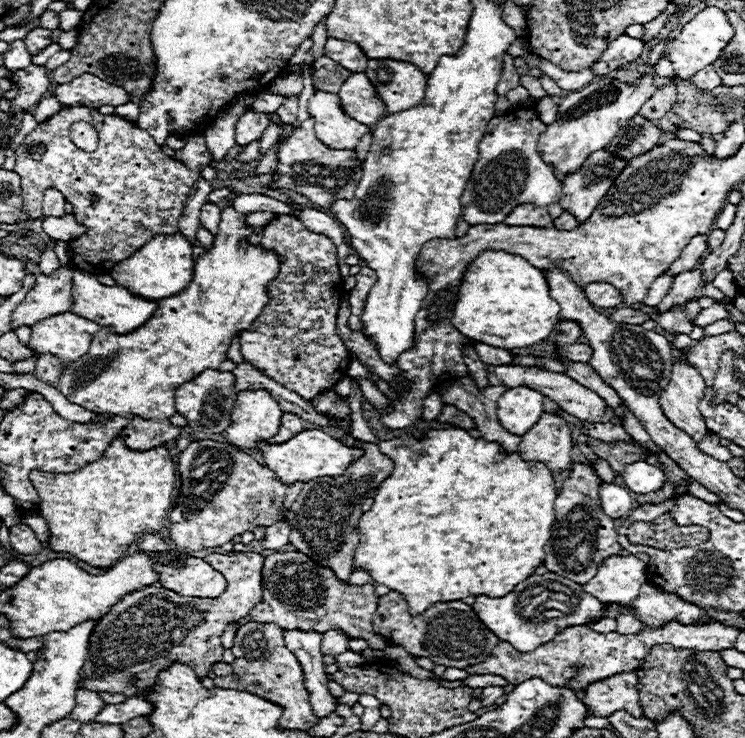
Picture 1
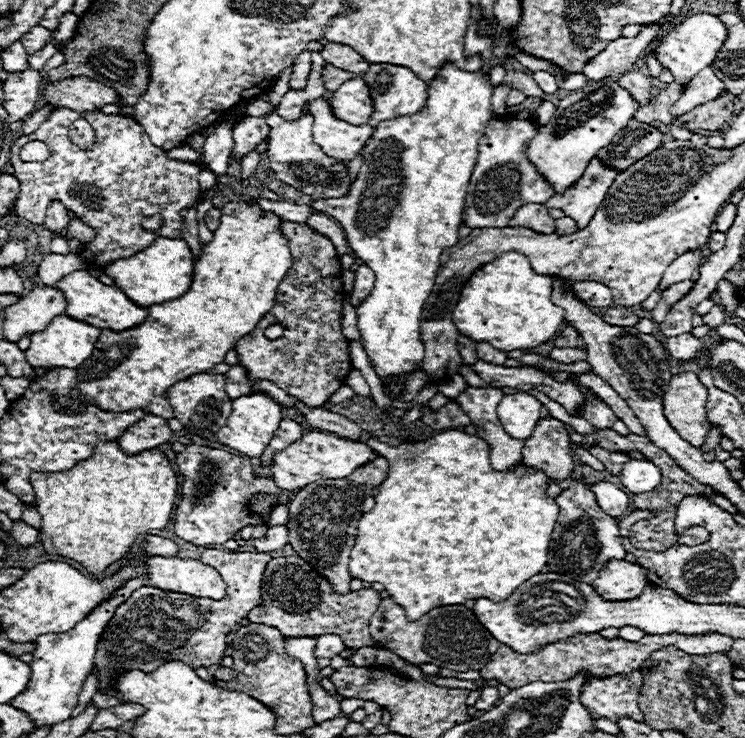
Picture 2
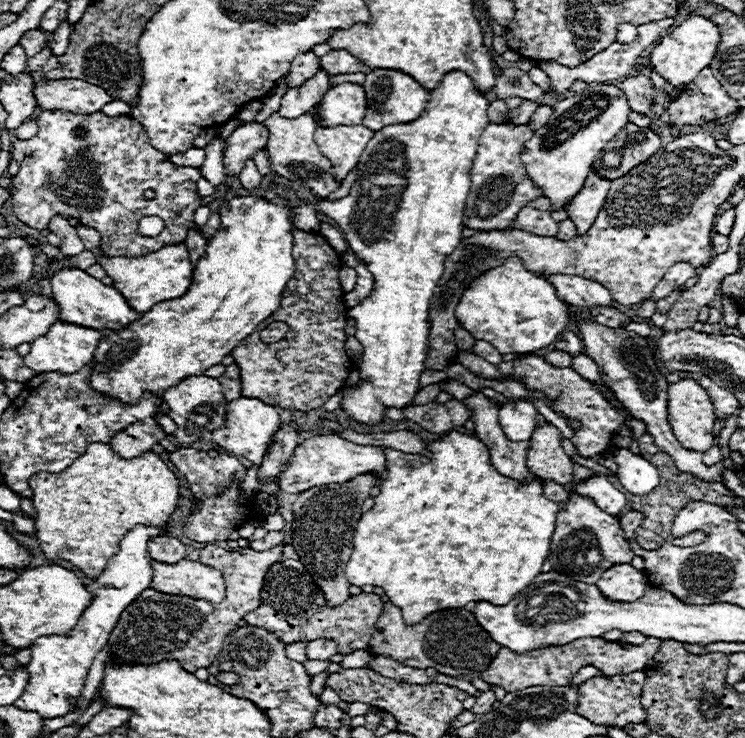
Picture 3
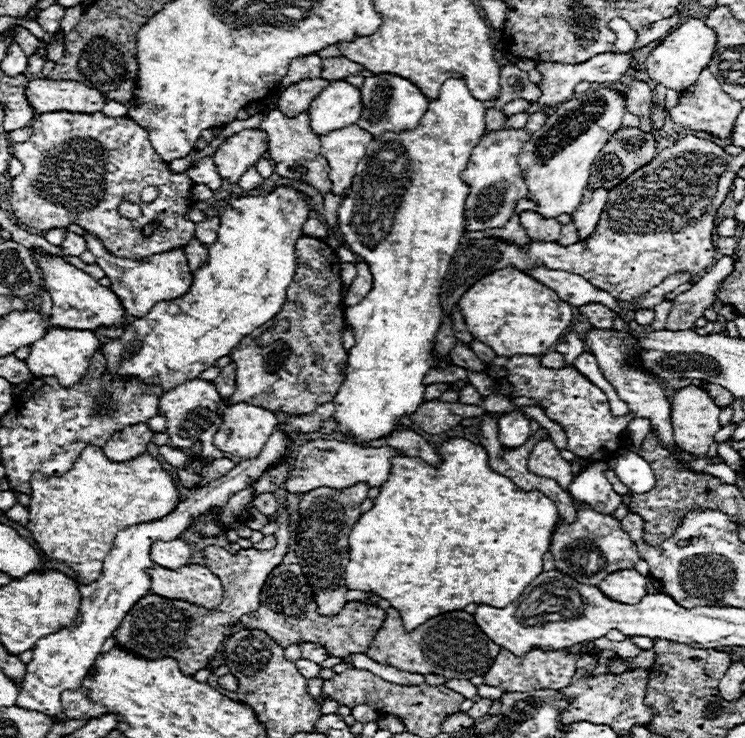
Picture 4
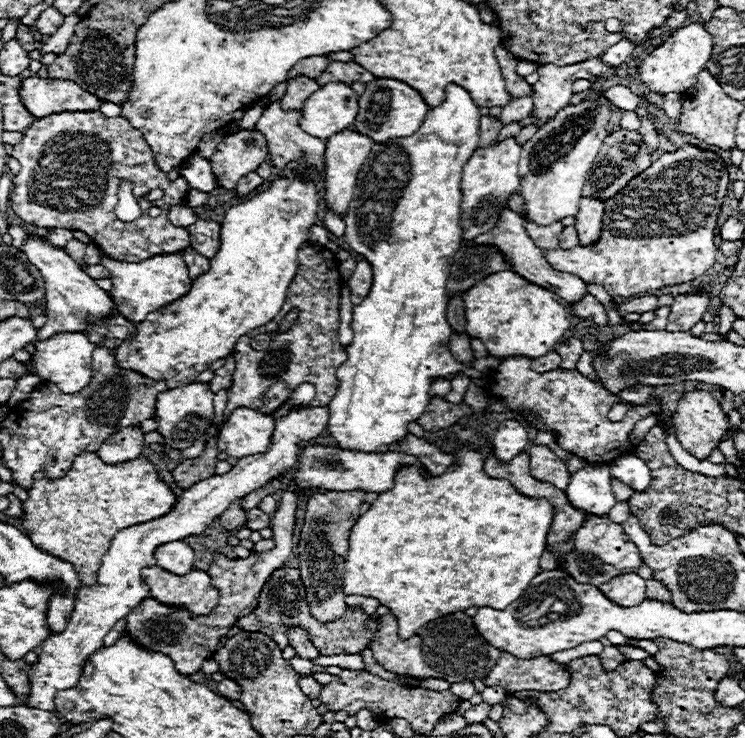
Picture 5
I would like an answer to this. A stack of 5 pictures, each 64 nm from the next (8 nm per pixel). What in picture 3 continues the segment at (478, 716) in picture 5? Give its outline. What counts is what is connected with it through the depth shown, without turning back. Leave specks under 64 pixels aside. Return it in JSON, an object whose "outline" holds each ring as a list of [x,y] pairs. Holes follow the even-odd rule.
{"outline":[[[490,690],[490,692],[484,692],[484,694],[478,696],[478,700],[476,700],[476,704],[472,706],[470,712],[474,712],[474,714],[486,714],[486,712],[492,710],[492,704],[494,704],[494,702],[496,702],[494,692],[492,692],[492,690]]]}

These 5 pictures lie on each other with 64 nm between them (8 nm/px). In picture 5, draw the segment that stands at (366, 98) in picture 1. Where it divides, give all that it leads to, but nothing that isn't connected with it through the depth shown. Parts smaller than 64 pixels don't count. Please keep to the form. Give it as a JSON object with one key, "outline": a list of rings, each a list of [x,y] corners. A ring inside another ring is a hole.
{"outline":[[[326,84],[304,102],[300,112],[300,128],[310,136],[326,140],[334,132],[354,124],[358,98],[346,84]]]}

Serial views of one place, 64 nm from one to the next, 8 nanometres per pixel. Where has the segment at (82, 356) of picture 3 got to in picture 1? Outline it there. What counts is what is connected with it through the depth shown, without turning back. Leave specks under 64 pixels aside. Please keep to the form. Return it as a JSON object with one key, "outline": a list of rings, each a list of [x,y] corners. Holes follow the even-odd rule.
{"outline":[[[64,312],[32,326],[28,346],[38,354],[52,354],[58,360],[72,364],[88,354],[90,342],[98,330],[98,324]]]}

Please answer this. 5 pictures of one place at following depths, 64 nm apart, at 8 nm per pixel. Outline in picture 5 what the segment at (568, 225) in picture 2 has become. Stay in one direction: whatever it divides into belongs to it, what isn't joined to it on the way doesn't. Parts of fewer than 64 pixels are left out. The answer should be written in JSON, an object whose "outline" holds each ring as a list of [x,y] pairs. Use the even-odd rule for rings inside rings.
{"outline":[[[566,226],[564,232],[560,234],[560,248],[572,250],[574,246],[578,246],[578,232],[576,232],[574,226]]]}

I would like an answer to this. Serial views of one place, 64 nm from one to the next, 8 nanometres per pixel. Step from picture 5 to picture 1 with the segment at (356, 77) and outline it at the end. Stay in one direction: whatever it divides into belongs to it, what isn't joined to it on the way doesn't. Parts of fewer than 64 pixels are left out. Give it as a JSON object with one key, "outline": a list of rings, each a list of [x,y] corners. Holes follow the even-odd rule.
{"outline":[[[328,38],[324,54],[350,72],[364,72],[366,64],[368,64],[368,58],[364,56],[364,52],[356,44],[336,40],[336,38]]]}

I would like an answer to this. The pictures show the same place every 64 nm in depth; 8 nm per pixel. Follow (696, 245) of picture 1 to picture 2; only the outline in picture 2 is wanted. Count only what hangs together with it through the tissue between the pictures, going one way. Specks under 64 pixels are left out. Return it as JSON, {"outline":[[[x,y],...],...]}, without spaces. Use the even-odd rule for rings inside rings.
{"outline":[[[688,252],[688,254],[684,254],[684,256],[680,256],[678,260],[674,260],[674,262],[666,268],[666,272],[664,272],[662,280],[660,280],[660,286],[658,286],[660,292],[668,290],[668,286],[672,286],[672,284],[676,284],[676,282],[688,280],[688,278],[694,274],[694,270],[698,268],[700,262],[702,262],[702,256],[700,256],[700,254],[694,254],[694,252]]]}

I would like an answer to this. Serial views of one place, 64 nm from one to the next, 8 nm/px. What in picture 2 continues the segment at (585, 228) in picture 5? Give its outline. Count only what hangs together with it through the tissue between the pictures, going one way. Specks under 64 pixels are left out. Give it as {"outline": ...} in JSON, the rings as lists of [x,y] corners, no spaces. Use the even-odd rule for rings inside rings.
{"outline":[[[596,158],[588,164],[582,180],[578,180],[566,194],[554,196],[544,202],[544,208],[560,208],[566,216],[570,216],[578,228],[586,228],[600,208],[610,184],[614,182],[616,172],[602,166]]]}

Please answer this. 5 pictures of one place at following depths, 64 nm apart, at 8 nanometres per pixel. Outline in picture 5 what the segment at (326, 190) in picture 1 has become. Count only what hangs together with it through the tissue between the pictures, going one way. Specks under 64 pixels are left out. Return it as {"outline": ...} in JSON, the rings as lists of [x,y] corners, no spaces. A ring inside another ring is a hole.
{"outline":[[[272,102],[264,108],[258,124],[256,124],[256,130],[260,134],[264,134],[264,137],[268,144],[268,160],[274,164],[274,168],[278,170],[284,170],[288,162],[292,162],[294,158],[298,156],[306,156],[310,166],[316,166],[316,168],[322,168],[322,156],[324,156],[324,142],[320,138],[314,138],[306,132],[302,132],[300,124],[298,124],[298,118],[302,114],[298,110],[284,110],[280,106],[280,102]]]}

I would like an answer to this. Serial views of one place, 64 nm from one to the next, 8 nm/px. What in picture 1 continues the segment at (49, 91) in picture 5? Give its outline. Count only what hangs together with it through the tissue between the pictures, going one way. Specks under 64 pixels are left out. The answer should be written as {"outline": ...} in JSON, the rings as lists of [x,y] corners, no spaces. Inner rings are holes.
{"outline":[[[92,74],[78,76],[66,84],[58,84],[54,88],[54,98],[64,106],[86,106],[96,110],[104,104],[120,106],[132,100],[124,90],[120,90],[120,86],[108,84]]]}

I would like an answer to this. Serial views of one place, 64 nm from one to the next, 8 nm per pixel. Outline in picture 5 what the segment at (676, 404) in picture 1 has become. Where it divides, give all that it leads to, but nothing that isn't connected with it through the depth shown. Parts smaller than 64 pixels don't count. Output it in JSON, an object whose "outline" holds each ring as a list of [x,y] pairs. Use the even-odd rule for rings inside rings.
{"outline":[[[694,390],[694,392],[684,394],[676,406],[672,422],[676,426],[676,434],[678,434],[678,440],[684,446],[684,450],[698,460],[706,460],[712,454],[712,450],[720,446],[722,436],[728,430],[726,414],[722,412],[714,394],[706,392],[706,390]]]}

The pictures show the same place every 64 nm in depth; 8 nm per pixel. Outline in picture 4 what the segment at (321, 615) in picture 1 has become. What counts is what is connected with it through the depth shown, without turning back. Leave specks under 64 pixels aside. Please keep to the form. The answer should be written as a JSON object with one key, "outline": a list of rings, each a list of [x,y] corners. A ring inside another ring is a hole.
{"outline":[[[280,564],[270,572],[268,580],[264,582],[264,590],[260,594],[260,608],[248,616],[242,616],[240,622],[244,628],[266,632],[282,648],[302,640],[320,644],[330,656],[342,658],[348,654],[366,654],[370,642],[374,640],[378,628],[384,622],[384,616],[386,612],[378,606],[366,606],[362,602],[346,604],[338,616],[318,616],[316,602],[312,598],[306,576],[302,574],[302,568],[298,564]]]}

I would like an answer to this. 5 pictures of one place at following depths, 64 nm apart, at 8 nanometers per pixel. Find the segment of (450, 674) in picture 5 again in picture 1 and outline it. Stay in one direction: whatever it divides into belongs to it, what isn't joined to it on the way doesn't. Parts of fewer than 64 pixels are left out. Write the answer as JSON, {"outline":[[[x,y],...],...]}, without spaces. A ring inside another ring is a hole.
{"outline":[[[388,592],[380,598],[378,608],[372,616],[372,630],[388,644],[404,648],[414,658],[424,656],[430,658],[434,664],[460,670],[484,662],[500,644],[500,640],[480,622],[472,606],[464,602],[440,602],[420,616],[410,616],[408,604],[400,600],[396,592]]]}

